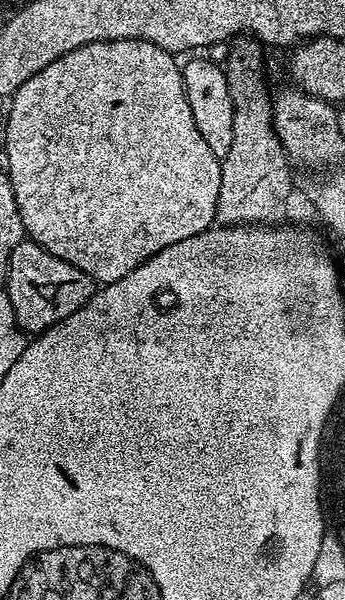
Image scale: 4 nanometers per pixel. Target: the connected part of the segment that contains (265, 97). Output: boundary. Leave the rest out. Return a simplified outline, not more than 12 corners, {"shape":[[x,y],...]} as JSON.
{"shape":[[243,33],[224,70],[232,146],[215,220],[278,225],[294,179],[274,132],[263,44]]}

